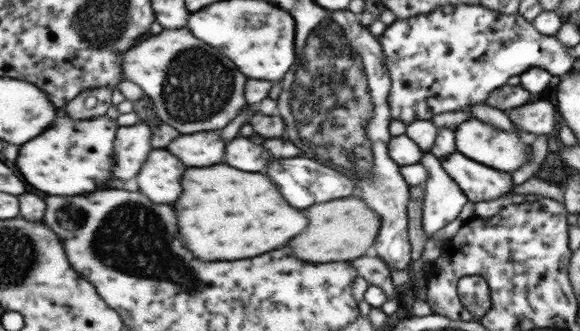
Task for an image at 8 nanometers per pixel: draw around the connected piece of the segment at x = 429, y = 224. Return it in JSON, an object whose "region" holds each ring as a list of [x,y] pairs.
{"region":[[[429,151],[419,162],[428,169],[428,178],[423,186],[425,196],[422,204],[422,226],[428,238],[444,228],[462,212],[468,203],[464,191],[440,166],[440,161]]]}

